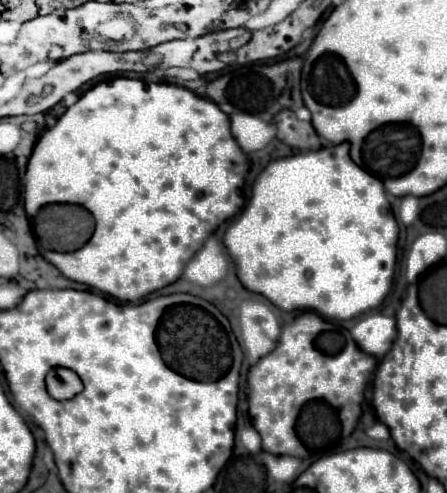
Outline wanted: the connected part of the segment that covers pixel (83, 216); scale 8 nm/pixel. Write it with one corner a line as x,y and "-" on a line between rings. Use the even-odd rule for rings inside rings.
115,78
111,82
101,82
95,88
87,90
79,98
77,104
67,108
67,112
57,120
57,124
53,128
49,128
41,134
41,138
37,140
37,146
29,158
29,166
27,166
27,174
25,174
25,210
27,210
29,218
33,218
39,212
33,218
33,232
39,238
39,242
47,248
43,252
43,256
51,264
55,264
67,278
87,284
87,286
93,286
93,288
101,290
103,294
117,298
120,302
137,303
147,294
169,286
169,282
175,282
181,276
189,258
203,246
205,238
209,234
213,234
213,230
217,230
219,224
223,224
227,218
235,216
243,204
245,206
245,198
242,196
240,188
245,182
247,172
249,172
249,158
237,146
237,142
231,134
229,116
215,102
205,100
205,98
193,94
191,90
173,86
173,84
145,82
139,78
-
97,150
105,150
105,154
101,154
101,158
97,158
-
77,170
89,170
89,174
81,174
81,178
77,178
-
77,202
85,202
87,210
83,206
75,206

